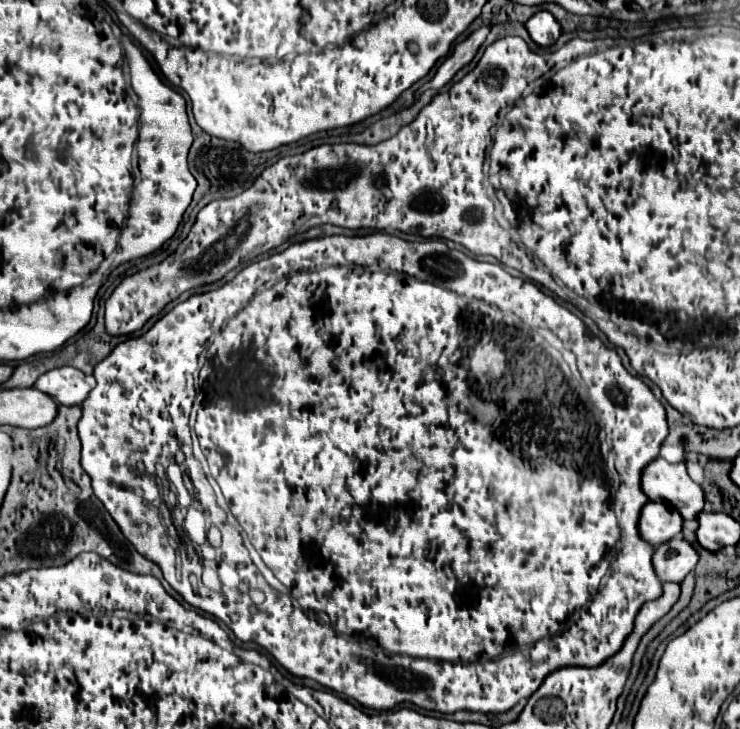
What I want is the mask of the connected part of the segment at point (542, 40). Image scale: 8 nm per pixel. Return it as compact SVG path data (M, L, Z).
M540 10L536 12L528 22L526 28L532 36L532 40L540 46L550 46L558 40L560 36L560 24L558 20L548 12L548 10Z

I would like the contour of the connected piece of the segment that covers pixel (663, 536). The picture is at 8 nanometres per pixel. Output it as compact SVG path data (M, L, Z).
M646 502L640 510L638 532L652 546L660 546L674 538L682 528L680 514L664 502Z

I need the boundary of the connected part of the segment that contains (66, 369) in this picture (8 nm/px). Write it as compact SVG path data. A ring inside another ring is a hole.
M60 366L42 374L36 380L34 388L48 392L52 398L58 400L58 404L64 404L64 406L82 404L88 392L92 390L90 384L86 382L84 372L72 366Z

